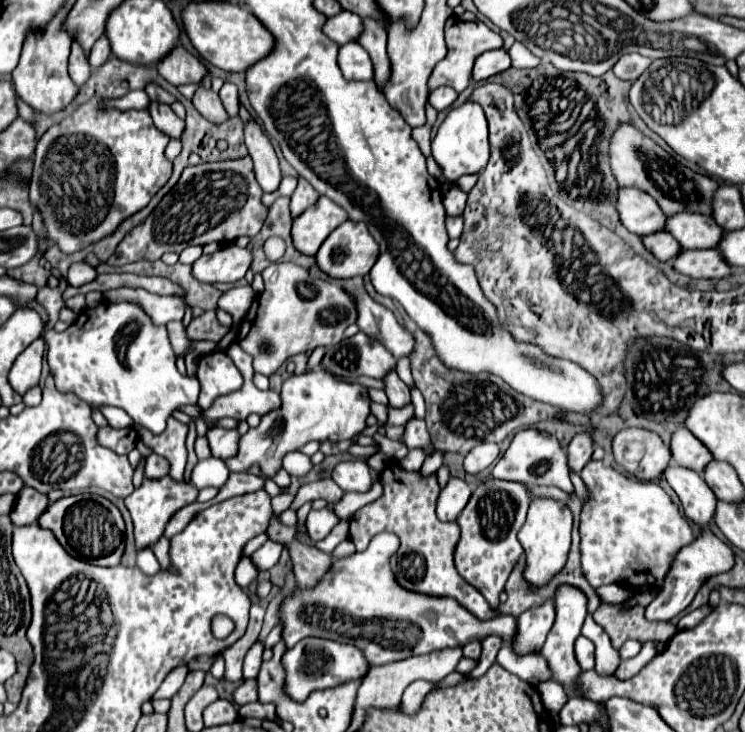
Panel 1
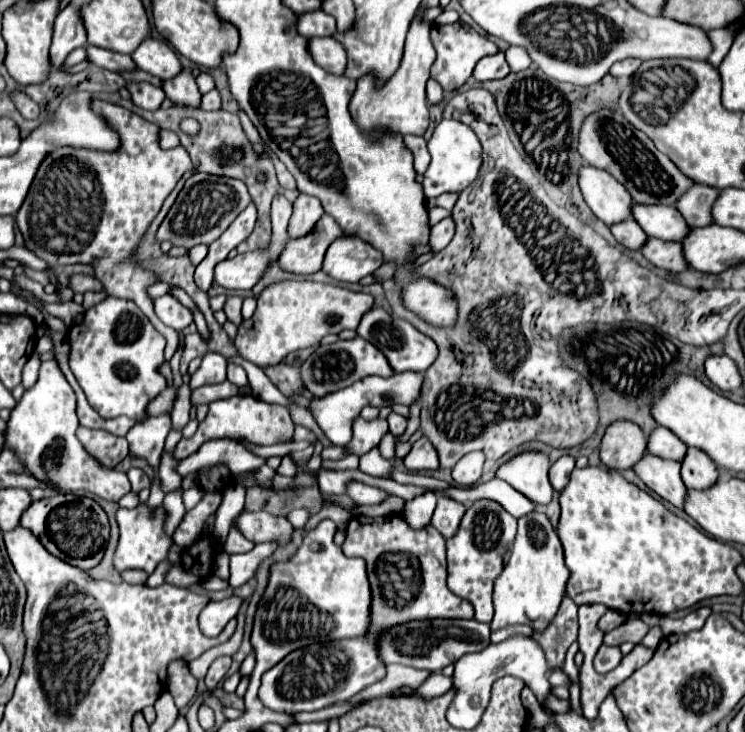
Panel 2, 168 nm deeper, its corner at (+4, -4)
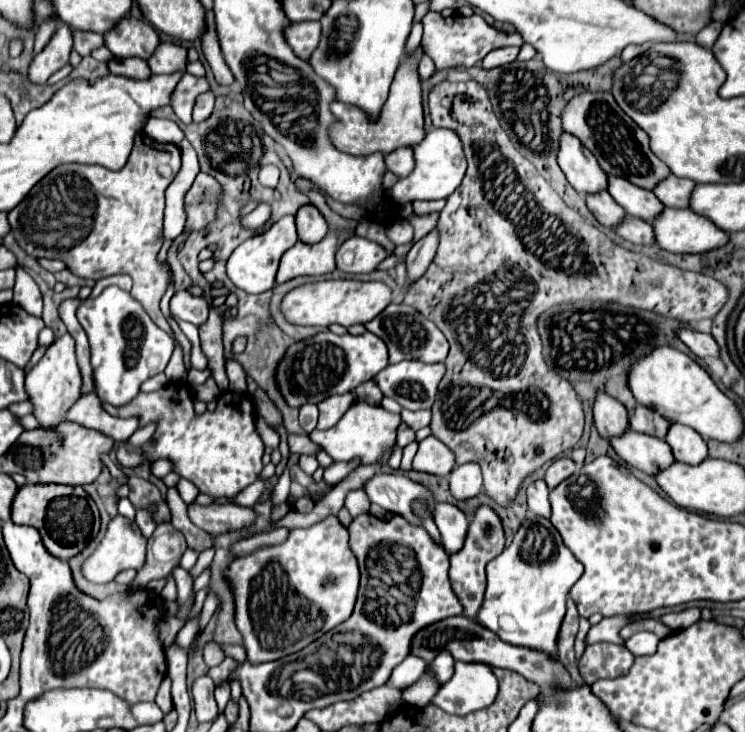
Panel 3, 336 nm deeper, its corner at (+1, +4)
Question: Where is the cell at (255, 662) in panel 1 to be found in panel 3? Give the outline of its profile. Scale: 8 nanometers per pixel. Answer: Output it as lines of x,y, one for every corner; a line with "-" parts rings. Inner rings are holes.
222,681
222,683
216,687
216,701
218,701
220,711
226,707
228,699
230,699
230,683
228,683
228,681

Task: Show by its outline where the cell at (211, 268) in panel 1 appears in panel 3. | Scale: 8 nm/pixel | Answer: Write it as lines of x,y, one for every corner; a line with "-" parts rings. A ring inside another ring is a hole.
284,215
280,221
276,221
268,231
264,231
262,235
256,235
256,237
250,237
246,239
242,245
238,245
234,249
234,253
230,255
228,263
226,263
226,273
228,273
228,279
244,289
246,293
262,293
262,291
268,291
272,289
274,285
274,277
276,277
276,271
278,271
278,261
282,257
282,253
286,249
290,249
294,243
298,241
298,235
296,235
296,225
294,225
294,215

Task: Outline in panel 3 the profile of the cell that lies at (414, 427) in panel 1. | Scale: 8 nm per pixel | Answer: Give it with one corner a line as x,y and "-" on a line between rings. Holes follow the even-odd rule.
434,435
420,441
418,453
416,453
414,461
412,461
412,467
416,471
434,473
434,475
448,475
448,471
454,465
456,465
454,453
442,441
438,441

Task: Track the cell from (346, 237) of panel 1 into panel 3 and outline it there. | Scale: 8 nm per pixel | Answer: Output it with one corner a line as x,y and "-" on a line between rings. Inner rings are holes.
350,237
336,249
336,269
346,273
370,273
388,257
386,249
364,237

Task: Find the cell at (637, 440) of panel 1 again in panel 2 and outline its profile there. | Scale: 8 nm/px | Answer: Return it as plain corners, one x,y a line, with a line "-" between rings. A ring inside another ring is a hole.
617,421
607,427
599,457
609,469
631,469
647,453
647,437
631,421

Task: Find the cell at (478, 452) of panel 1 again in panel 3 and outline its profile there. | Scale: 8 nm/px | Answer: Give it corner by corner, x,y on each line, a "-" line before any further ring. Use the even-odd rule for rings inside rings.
478,463
456,465
450,475
450,491
456,499
470,499
482,491
482,471

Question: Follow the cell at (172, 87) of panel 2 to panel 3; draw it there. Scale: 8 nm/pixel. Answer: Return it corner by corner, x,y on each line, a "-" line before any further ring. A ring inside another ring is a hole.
164,43
162,47
158,47
156,55
148,59
152,73
166,73
166,75
172,75
176,71
186,73
186,63
188,63
186,49
172,43

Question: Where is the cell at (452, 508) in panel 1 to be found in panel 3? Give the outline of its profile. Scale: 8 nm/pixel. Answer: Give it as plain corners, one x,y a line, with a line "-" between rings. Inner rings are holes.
452,503
434,505
434,521
442,535
442,545
448,553
454,553
462,547
468,529
468,517

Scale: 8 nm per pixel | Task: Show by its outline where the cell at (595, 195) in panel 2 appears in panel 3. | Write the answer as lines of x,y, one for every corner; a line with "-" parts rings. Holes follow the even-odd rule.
564,133
560,137
558,163
570,181
570,185
582,195
594,195
608,189
608,175
602,171
594,155
574,135

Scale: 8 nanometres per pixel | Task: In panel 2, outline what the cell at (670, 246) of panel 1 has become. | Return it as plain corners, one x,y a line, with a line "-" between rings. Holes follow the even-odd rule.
625,219
623,223
613,223
609,225
609,229
615,235
615,239
627,249
639,249
647,241
645,231
633,219

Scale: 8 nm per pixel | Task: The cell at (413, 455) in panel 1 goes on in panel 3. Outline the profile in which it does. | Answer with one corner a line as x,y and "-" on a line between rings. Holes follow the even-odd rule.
354,459
354,461
348,461
348,463
334,463
332,467
328,467
326,471
324,471
323,479
326,485
334,485
334,483
340,483
346,475
350,475
356,467
360,467
362,463
358,461
358,459

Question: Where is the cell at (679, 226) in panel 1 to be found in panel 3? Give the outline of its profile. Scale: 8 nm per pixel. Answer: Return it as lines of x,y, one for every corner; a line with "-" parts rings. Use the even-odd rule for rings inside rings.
610,177
608,193
614,197
614,201
618,205
624,207
624,211
628,215
638,217
638,219
654,221
664,211
664,205
652,191
634,187
632,183
626,183
626,179

